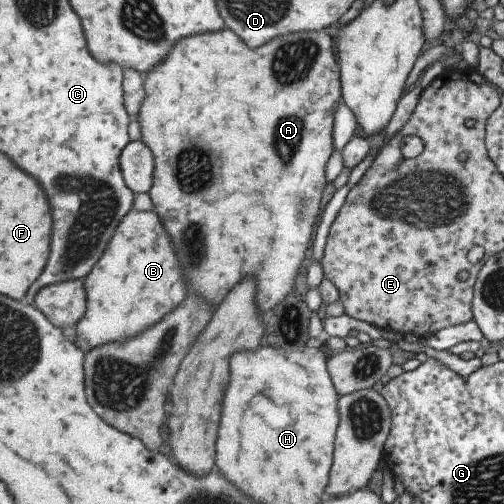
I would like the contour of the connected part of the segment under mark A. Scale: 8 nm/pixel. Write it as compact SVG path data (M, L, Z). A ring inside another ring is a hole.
M221 30L215 34L201 34L183 38L167 56L155 65L143 77L144 102L140 104L137 122L140 126L140 141L149 148L154 162L152 183L146 192L151 199L152 211L157 215L161 226L165 228L173 252L177 256L181 278L185 278L187 288L207 300L211 306L217 306L225 298L225 294L241 282L243 278L255 280L255 306L259 312L271 310L277 302L281 302L294 287L295 276L300 272L299 266L313 228L319 222L320 194L325 188L325 163L334 150L332 143L333 113L342 102L340 97L339 69L332 53L332 40L325 32L317 34L287 34L263 44L257 50L249 50L231 30Z

